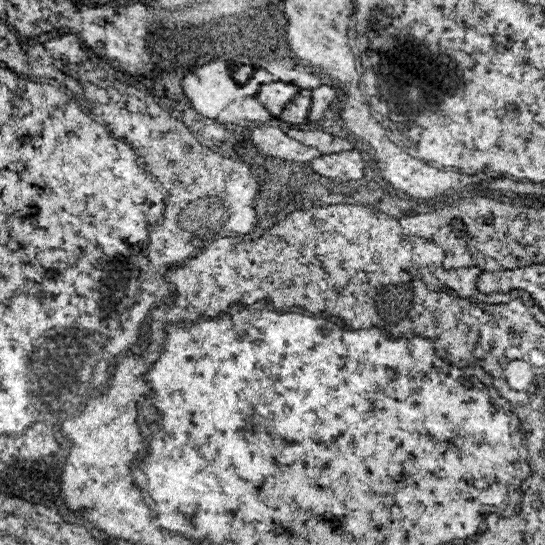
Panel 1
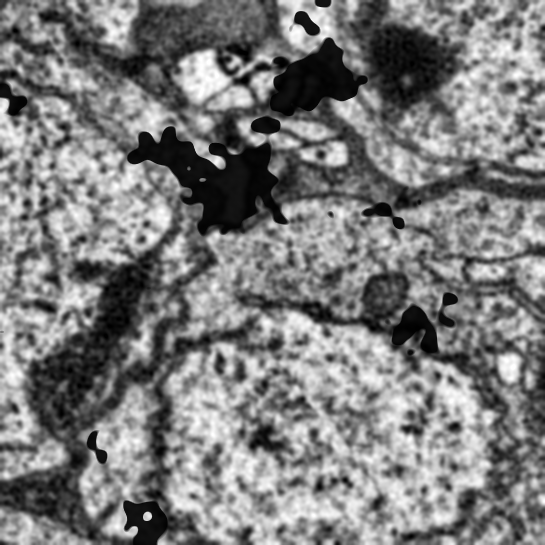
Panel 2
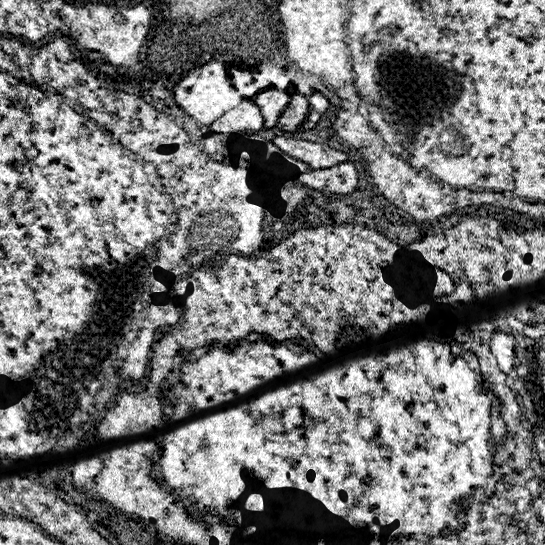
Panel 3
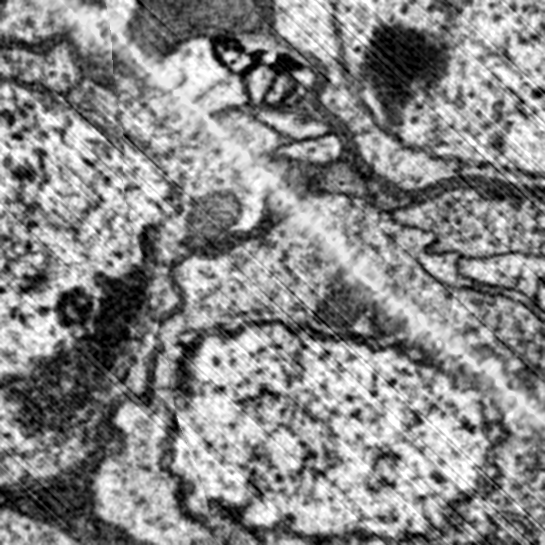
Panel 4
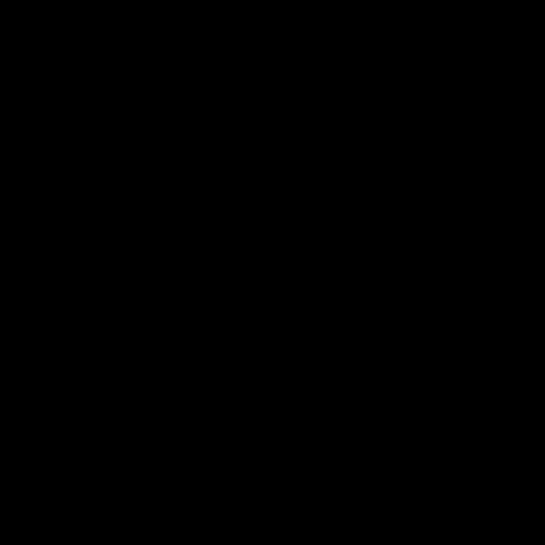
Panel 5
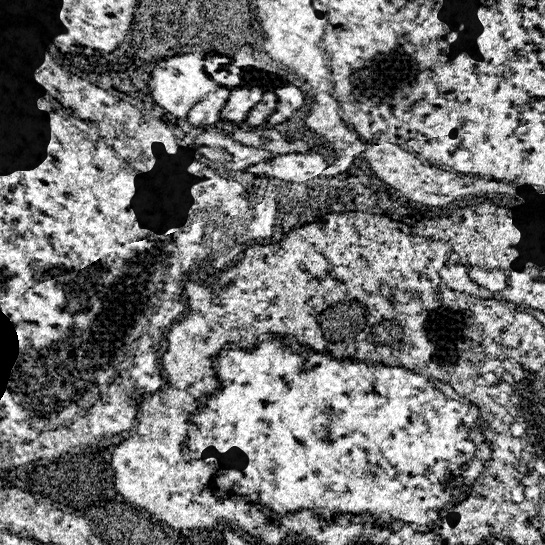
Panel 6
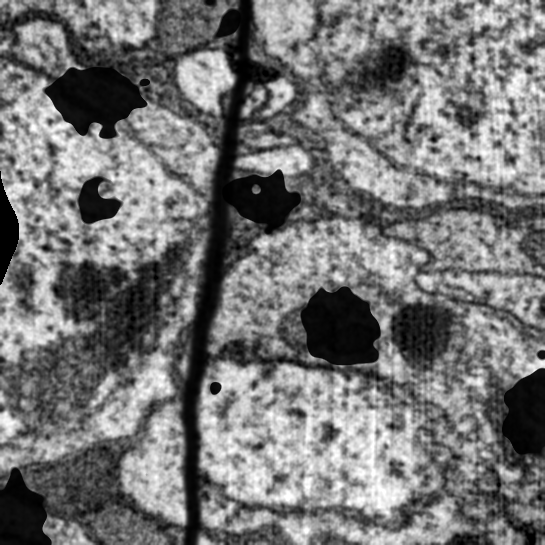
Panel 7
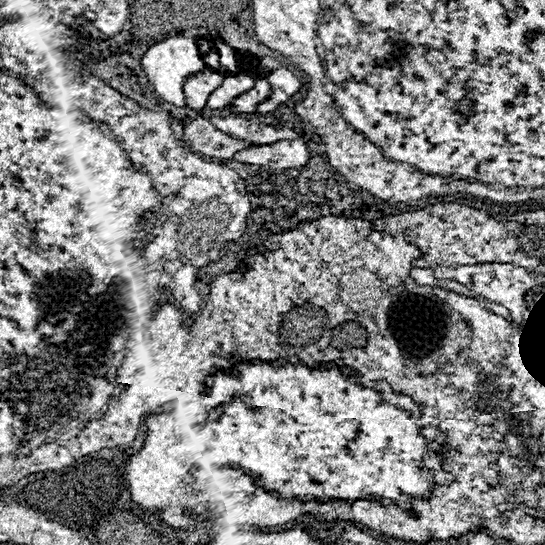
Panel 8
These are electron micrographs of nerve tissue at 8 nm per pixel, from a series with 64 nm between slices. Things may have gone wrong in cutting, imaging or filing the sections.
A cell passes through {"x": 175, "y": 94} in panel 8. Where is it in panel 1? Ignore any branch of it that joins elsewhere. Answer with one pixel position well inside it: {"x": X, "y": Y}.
{"x": 210, "y": 88}

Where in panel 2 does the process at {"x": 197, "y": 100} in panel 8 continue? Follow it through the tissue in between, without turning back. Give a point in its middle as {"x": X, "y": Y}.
{"x": 240, "y": 96}

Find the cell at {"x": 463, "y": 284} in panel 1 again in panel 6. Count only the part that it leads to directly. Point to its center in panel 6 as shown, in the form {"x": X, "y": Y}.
{"x": 455, "y": 277}

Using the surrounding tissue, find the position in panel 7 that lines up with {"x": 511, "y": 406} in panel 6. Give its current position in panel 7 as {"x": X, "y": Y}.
{"x": 489, "y": 409}

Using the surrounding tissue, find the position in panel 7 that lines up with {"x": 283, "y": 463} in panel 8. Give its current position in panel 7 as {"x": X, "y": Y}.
{"x": 254, "y": 468}

